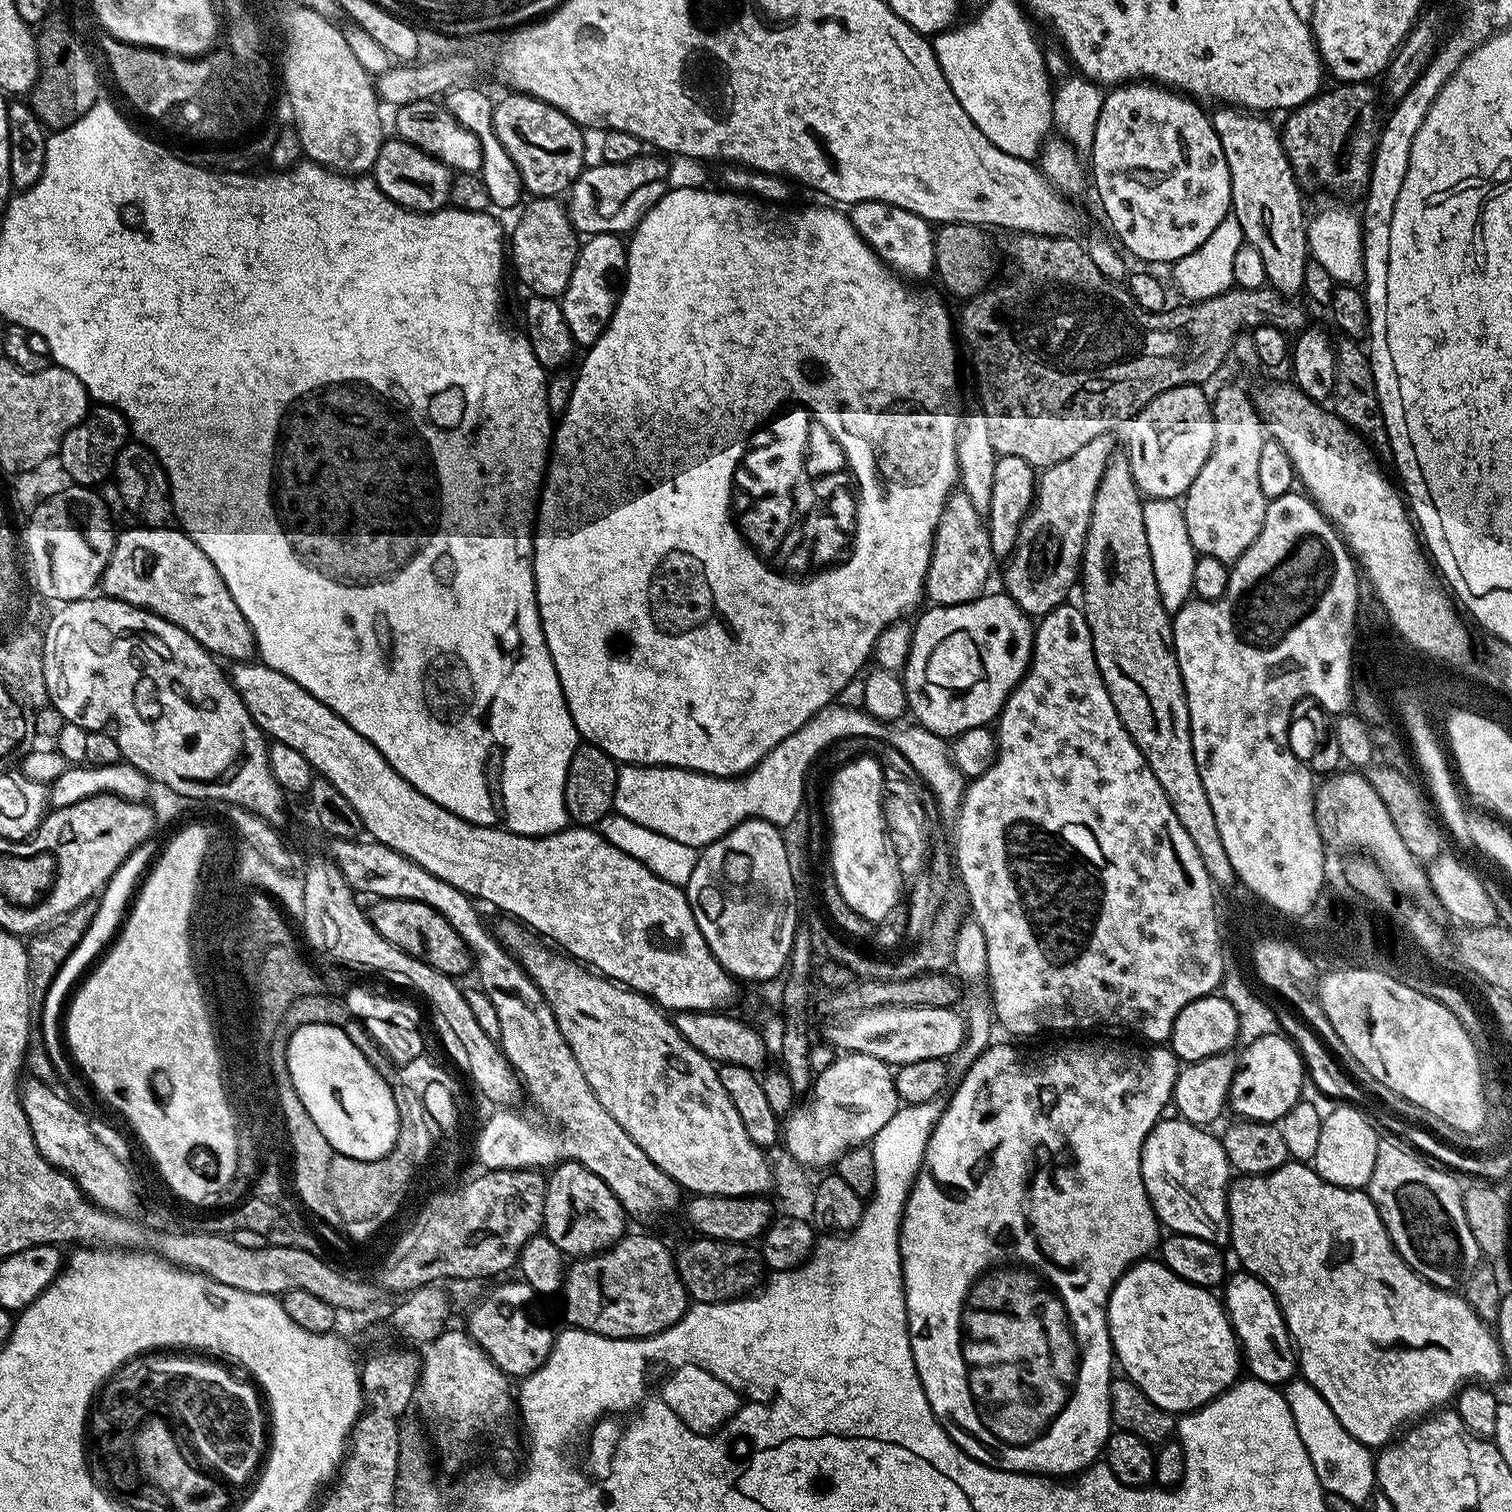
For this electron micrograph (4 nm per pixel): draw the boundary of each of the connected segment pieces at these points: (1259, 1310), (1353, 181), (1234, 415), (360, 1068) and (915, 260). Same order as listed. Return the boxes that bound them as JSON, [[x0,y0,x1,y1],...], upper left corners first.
[[1222,1270,1298,1386],[1280,82,1382,201],[1182,384,1269,566],[288,1024,399,1160],[846,200,936,281]]

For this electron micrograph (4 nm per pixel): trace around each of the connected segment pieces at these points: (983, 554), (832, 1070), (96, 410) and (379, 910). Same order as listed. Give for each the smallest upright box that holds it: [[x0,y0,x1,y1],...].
[[924,490,994,605],[782,1052,902,1170],[56,404,130,488],[366,898,471,978]]

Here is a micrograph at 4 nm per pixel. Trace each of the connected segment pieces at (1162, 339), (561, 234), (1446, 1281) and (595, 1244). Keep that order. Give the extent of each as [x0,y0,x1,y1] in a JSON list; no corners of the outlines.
[[958,232,1306,470],[510,196,581,298],[1366,1138,1481,1290],[542,1162,626,1258]]

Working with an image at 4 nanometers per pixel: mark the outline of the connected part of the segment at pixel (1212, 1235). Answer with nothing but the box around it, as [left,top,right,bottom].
[1140,1118,1234,1246]

